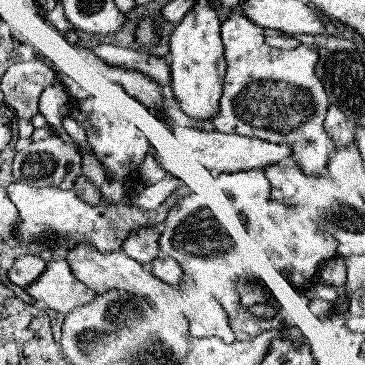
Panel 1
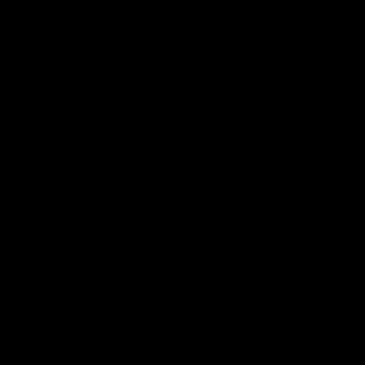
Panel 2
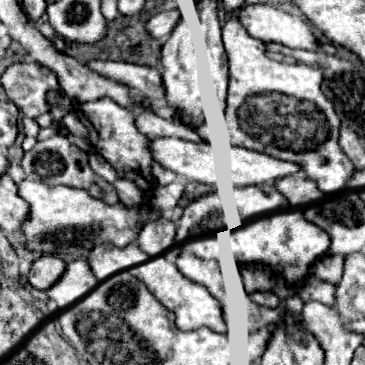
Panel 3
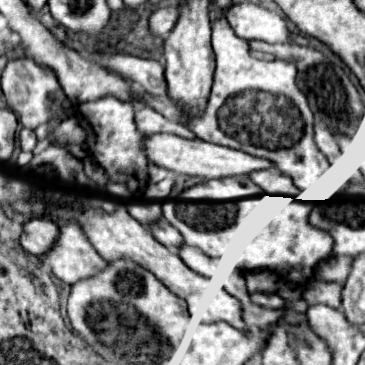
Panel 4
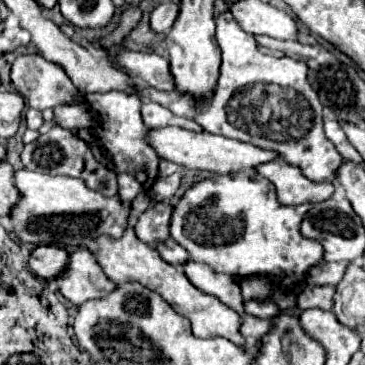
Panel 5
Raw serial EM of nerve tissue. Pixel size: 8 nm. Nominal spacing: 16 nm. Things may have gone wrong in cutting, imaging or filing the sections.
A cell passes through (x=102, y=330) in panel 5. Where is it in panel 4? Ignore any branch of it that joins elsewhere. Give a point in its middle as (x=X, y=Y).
(x=134, y=321)

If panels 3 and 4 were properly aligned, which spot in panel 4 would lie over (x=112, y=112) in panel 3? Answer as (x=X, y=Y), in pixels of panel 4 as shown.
(x=113, y=110)

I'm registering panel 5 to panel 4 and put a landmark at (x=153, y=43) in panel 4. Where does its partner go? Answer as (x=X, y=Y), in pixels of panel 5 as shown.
(x=156, y=39)

